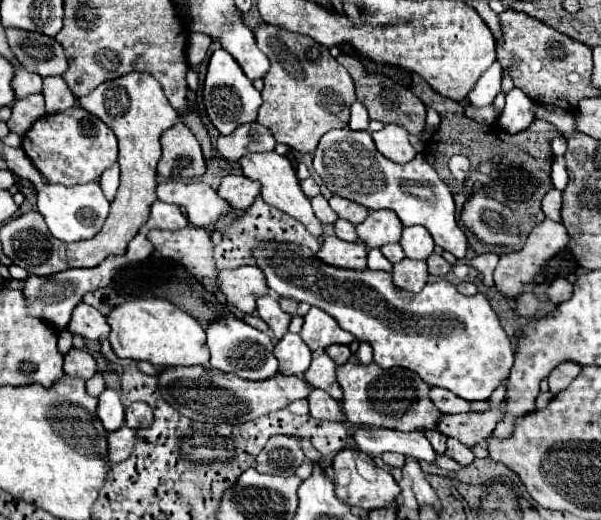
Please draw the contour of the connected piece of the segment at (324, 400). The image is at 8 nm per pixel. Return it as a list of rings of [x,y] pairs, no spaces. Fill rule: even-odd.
[[[313,388],[311,394],[309,394],[309,414],[313,418],[319,418],[319,420],[343,420],[343,412],[337,404],[337,400],[333,400],[325,390],[319,390],[319,388]]]

